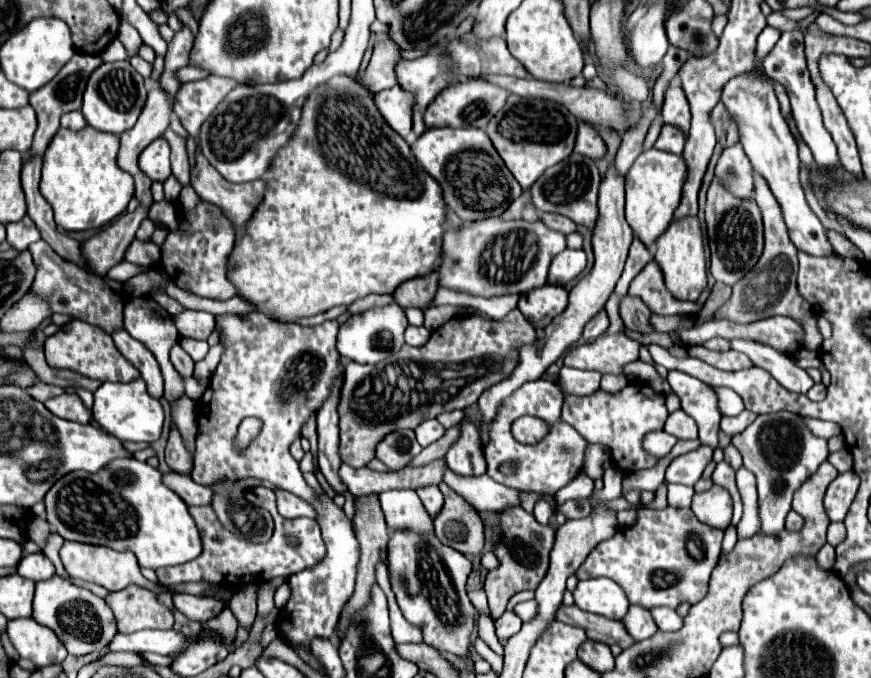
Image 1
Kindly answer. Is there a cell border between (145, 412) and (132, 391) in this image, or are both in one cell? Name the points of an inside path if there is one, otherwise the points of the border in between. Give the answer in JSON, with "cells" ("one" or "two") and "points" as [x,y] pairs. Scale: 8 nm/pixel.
{"cells":"one","points":[[132,402]]}

